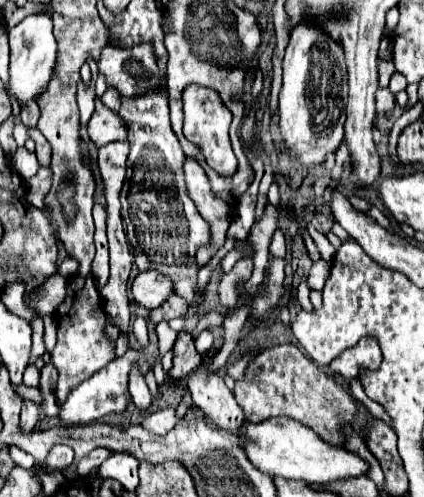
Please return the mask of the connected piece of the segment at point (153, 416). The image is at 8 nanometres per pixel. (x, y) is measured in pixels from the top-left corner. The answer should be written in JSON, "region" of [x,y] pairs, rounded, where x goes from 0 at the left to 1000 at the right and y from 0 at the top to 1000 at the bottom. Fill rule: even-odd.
{"region":[[[368,823],[368,827],[344,827],[330,855],[363,875],[392,875],[415,851],[420,843],[410,835],[410,823]]]}

